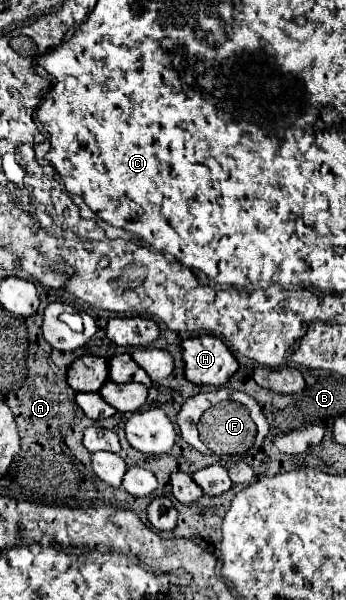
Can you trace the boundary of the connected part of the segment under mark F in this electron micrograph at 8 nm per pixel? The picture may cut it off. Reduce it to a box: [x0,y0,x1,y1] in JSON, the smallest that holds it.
[198,389,268,455]

